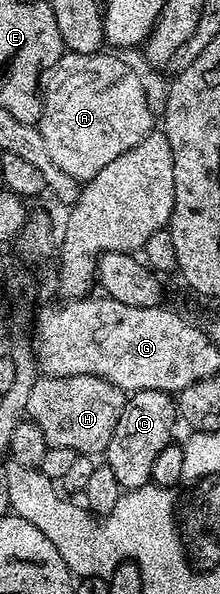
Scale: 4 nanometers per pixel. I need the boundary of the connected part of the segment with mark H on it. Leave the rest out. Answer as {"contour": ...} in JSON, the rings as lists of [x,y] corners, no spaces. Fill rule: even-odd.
{"contour":[[[79,375],[72,379],[72,391],[60,383],[47,383],[43,377],[37,378],[34,389],[30,389],[30,401],[26,412],[27,418],[42,429],[44,440],[49,448],[61,447],[74,449],[81,455],[96,457],[96,454],[107,452],[114,425],[126,402],[125,392],[119,391],[105,379],[96,375]]]}

